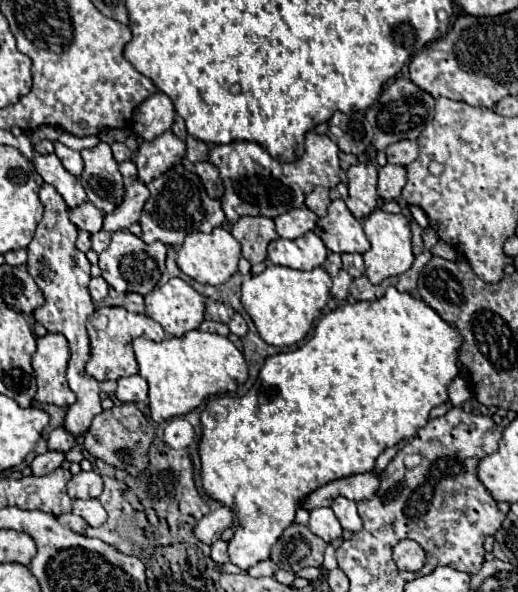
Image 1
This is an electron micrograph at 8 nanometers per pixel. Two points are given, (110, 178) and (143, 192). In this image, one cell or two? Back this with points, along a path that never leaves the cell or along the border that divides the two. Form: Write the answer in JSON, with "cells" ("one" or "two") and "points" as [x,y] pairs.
{"cells":"two","points":[[104,214],[111,214],[123,203],[126,189],[125,183]]}

